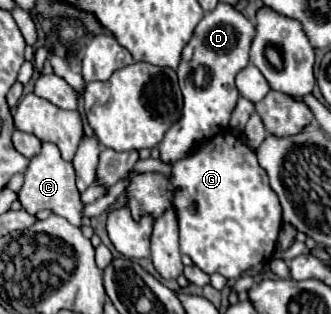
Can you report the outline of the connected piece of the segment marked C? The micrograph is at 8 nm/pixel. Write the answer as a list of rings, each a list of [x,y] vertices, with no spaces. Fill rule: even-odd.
[[[43,143],[43,149],[37,157],[31,159],[31,165],[25,173],[25,183],[19,191],[19,201],[23,203],[23,209],[29,213],[37,213],[41,209],[51,209],[55,215],[65,217],[71,225],[81,227],[81,197],[75,187],[75,169],[71,163],[61,159],[61,153],[57,145],[53,143]]]

